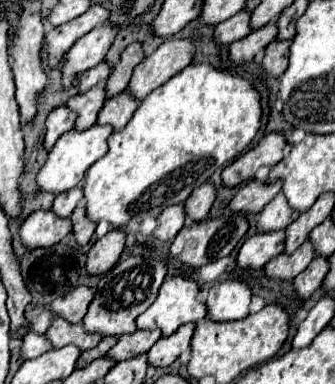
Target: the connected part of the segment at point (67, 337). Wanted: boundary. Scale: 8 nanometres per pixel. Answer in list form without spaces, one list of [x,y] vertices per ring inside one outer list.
[[[55,316],[49,330],[45,332],[45,338],[53,344],[53,348],[63,348],[67,344],[75,344],[81,352],[85,352],[85,350],[95,348],[103,336],[89,334],[83,330],[83,324],[69,324],[67,320]]]

